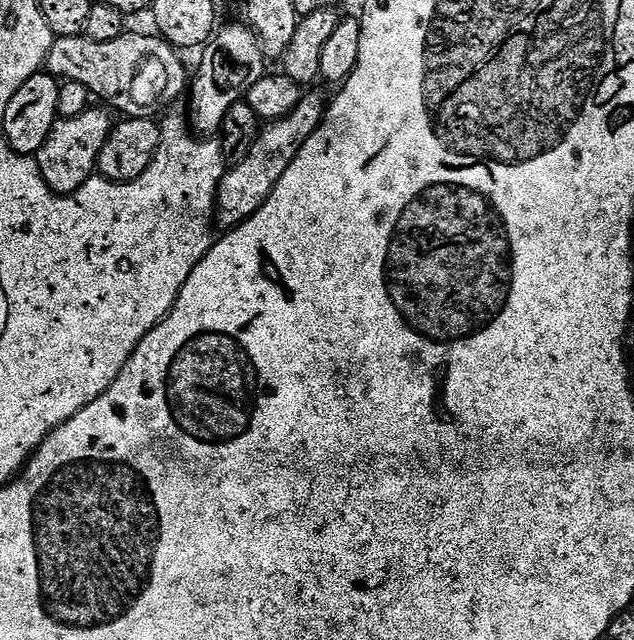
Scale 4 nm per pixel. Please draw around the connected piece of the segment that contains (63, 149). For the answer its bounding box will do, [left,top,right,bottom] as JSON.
[35,105,115,195]

